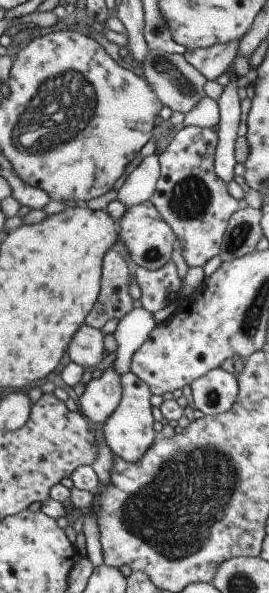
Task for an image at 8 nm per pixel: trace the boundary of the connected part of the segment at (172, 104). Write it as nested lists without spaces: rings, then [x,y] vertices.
[[[150,49],[142,62],[142,69],[139,72],[152,86],[162,104],[173,111],[187,114],[206,96],[204,86],[208,80],[199,72],[199,69],[191,66],[191,63],[184,55],[171,54],[161,49]]]

